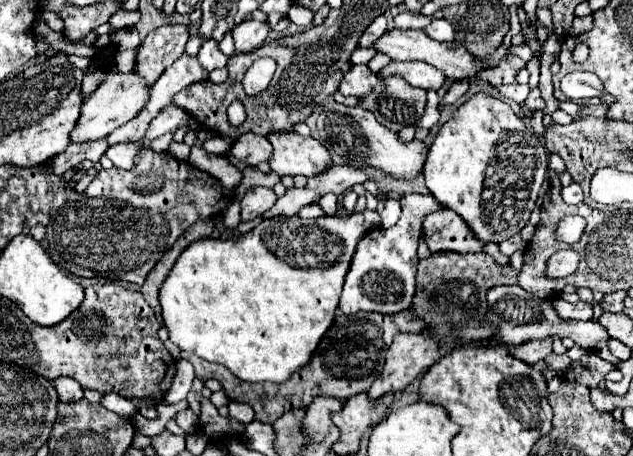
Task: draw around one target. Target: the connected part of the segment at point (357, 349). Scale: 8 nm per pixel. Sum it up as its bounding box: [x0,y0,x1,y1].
[187,311,427,423]

